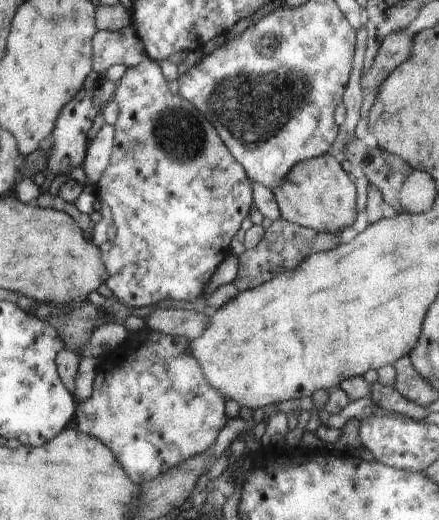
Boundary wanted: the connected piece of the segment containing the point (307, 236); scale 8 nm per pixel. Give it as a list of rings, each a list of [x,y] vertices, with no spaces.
[[[282,218],[272,221],[270,227],[265,230],[262,240],[239,256],[239,269],[233,283],[240,293],[252,290],[268,282],[278,272],[293,271],[296,267],[300,267],[300,264],[314,253],[335,249],[340,244],[338,235],[340,233],[318,232]]]

